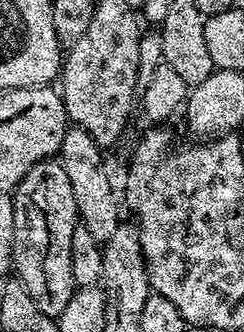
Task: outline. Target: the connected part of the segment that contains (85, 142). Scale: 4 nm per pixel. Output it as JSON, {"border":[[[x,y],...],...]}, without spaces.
{"border":[[[79,126],[69,127],[68,132],[62,138],[58,156],[62,161],[66,174],[70,177],[70,184],[74,186],[74,200],[78,206],[79,219],[94,234],[94,238],[101,242],[108,241],[118,230],[122,223],[120,216],[120,204],[122,208],[122,196],[116,193],[112,185],[112,176],[104,165],[105,153],[100,144],[94,142],[94,138],[84,128]]]}

